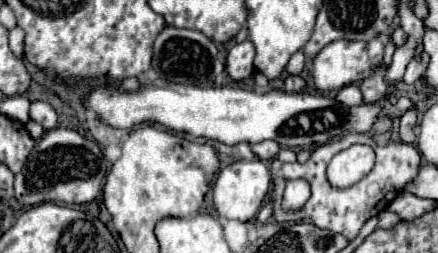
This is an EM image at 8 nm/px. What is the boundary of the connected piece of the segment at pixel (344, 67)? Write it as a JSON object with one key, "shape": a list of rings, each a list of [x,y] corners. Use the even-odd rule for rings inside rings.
{"shape":[[[378,33],[370,41],[346,41],[338,39],[328,43],[312,61],[312,75],[314,75],[314,85],[320,91],[340,91],[342,87],[350,83],[358,83],[378,71],[384,69],[384,47],[392,41],[388,33]]]}

